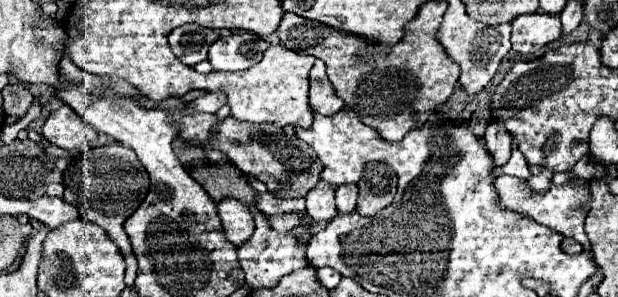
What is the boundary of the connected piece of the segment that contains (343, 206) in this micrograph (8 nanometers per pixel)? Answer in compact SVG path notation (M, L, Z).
M344 184L336 188L336 208L340 214L348 214L356 210L356 196L358 188L356 184Z

